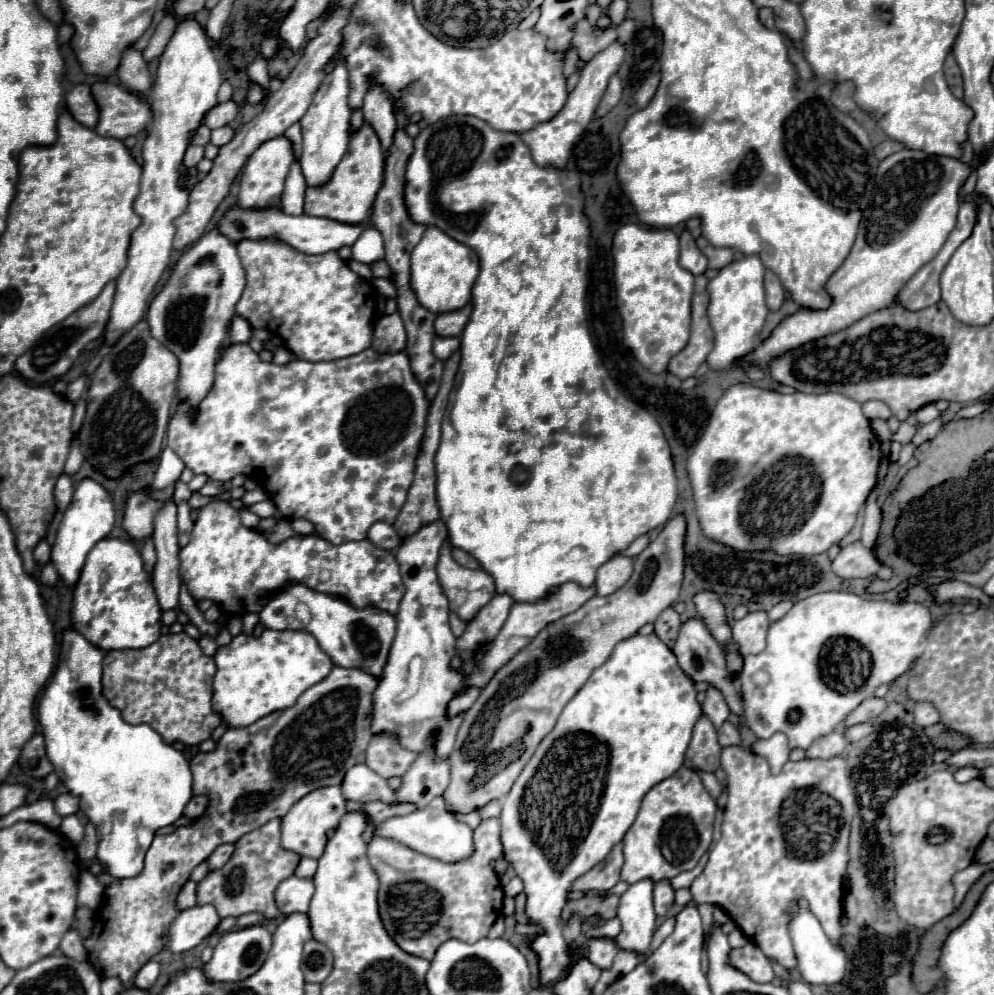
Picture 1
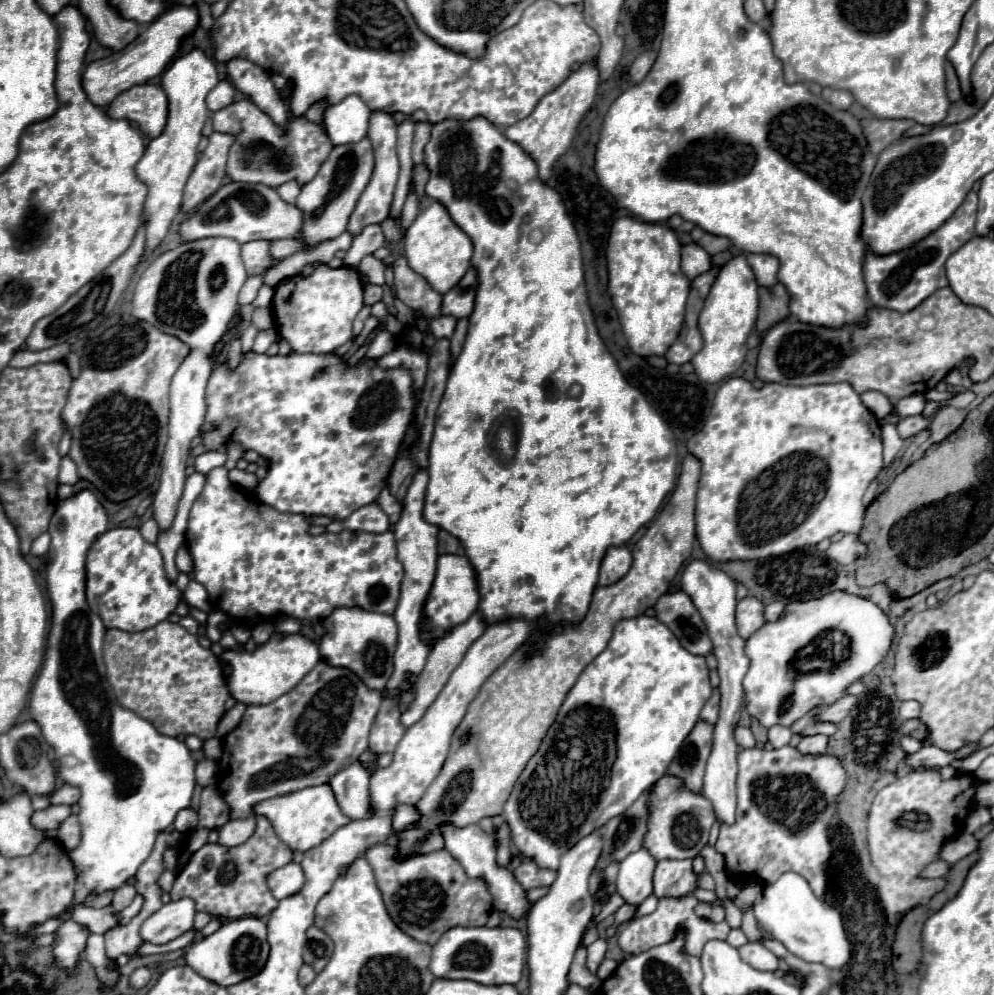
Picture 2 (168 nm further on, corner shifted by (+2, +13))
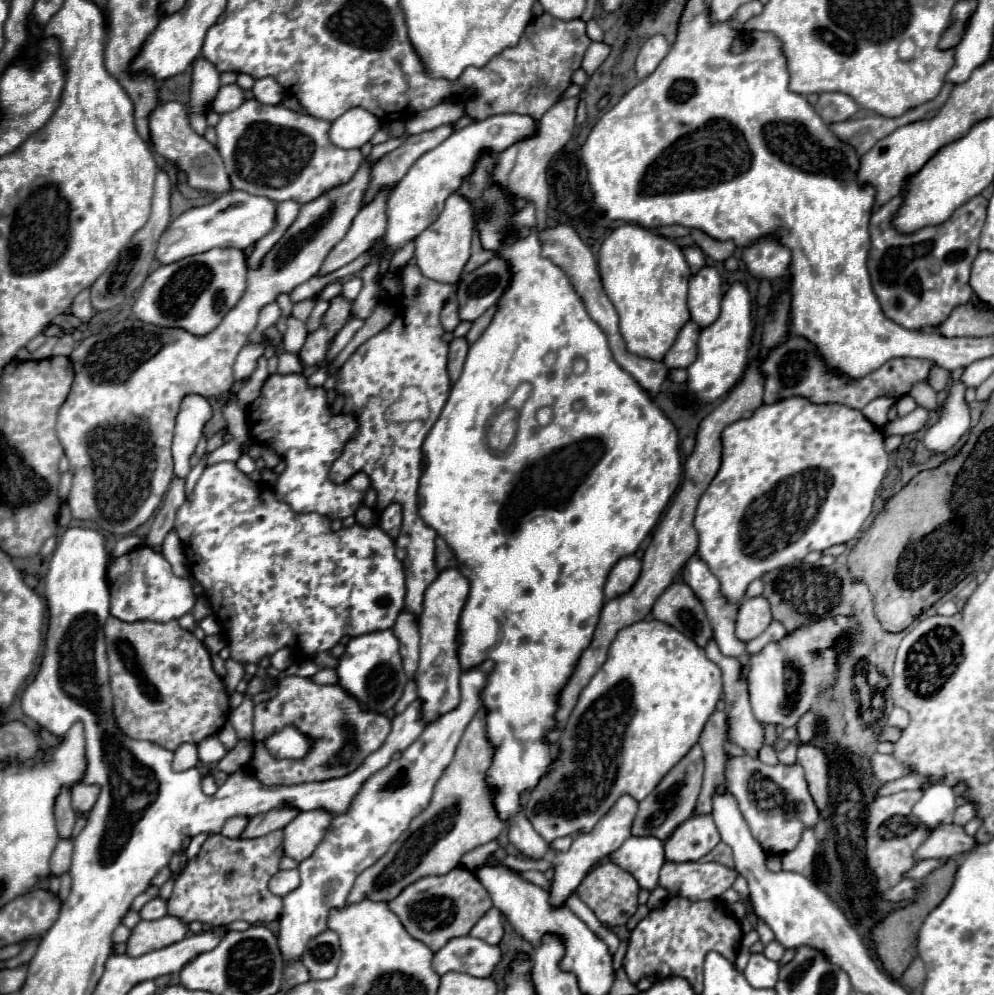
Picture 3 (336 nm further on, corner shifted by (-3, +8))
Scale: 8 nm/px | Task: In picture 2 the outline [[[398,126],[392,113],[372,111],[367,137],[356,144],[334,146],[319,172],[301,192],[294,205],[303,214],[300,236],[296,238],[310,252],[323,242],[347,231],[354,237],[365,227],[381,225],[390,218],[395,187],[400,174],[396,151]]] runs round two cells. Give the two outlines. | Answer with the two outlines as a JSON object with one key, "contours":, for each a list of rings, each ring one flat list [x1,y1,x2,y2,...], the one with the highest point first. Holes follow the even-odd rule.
{"contours":[[[372,111,367,138,371,141,374,150,374,170,367,187,361,193,359,201,349,217,346,231,352,237,362,234,365,227,381,225,385,219,390,218,394,191,400,174,400,162,396,151,398,126,394,122,392,113]],[[365,137,356,144,334,146,319,172,301,192,294,205,303,214,300,236,296,238,310,252,323,242,334,240,347,229,349,217,359,201,359,197,371,179,374,170,374,150,369,138]]]}

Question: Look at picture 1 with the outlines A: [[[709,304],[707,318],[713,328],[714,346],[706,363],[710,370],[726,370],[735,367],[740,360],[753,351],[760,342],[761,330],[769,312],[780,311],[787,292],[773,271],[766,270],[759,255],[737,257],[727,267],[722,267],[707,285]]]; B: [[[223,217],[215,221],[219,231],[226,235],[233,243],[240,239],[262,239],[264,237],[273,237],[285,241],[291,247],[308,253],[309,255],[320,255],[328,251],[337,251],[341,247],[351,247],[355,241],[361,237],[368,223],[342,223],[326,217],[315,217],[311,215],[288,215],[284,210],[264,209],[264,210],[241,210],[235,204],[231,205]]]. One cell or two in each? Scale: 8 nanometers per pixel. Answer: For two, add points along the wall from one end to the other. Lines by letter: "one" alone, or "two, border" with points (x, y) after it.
A: two, border (765, 269), (763, 290), (765, 304), (769, 311)
B: one

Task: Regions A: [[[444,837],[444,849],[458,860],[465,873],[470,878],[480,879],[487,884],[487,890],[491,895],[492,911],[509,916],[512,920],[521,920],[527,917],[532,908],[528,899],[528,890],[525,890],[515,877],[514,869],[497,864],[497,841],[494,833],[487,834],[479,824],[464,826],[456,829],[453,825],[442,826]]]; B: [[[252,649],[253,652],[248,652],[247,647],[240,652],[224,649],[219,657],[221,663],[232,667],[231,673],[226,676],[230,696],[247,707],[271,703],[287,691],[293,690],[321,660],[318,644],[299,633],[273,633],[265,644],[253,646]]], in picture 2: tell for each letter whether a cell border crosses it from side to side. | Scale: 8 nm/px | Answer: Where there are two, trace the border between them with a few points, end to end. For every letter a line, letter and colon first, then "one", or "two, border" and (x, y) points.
A: one
B: one

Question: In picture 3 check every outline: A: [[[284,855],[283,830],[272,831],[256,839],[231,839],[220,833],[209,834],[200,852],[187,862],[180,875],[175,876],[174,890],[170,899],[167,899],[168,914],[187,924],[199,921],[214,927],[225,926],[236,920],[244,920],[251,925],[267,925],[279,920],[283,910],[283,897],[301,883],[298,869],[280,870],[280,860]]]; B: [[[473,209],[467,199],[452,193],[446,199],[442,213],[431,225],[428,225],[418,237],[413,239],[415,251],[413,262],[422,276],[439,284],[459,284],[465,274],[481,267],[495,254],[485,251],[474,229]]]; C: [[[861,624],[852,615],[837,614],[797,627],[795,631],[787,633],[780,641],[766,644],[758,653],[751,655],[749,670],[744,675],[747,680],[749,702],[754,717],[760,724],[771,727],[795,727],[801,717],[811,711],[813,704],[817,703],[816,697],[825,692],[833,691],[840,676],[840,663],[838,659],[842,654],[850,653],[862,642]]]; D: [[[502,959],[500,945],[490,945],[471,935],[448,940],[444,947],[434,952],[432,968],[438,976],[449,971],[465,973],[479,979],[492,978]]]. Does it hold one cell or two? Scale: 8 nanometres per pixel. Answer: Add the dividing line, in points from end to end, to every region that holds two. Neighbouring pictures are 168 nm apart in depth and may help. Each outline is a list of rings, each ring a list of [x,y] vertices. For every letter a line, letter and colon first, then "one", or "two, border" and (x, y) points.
A: two, border (280, 870), (269, 880), (267, 886), (274, 894), (282, 898)
B: two, border (475, 232), (470, 243), (470, 255), (462, 271), (464, 274)
C: one
D: one

